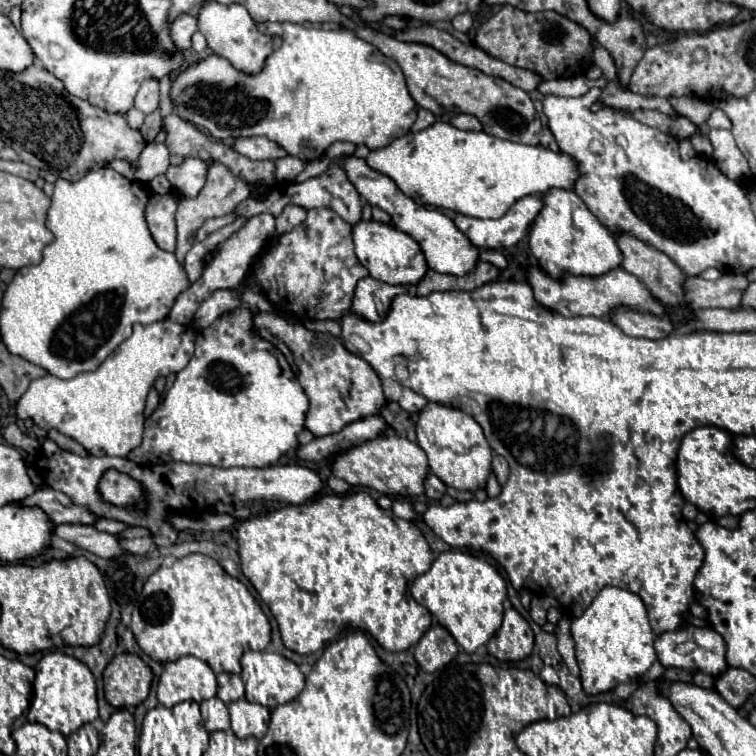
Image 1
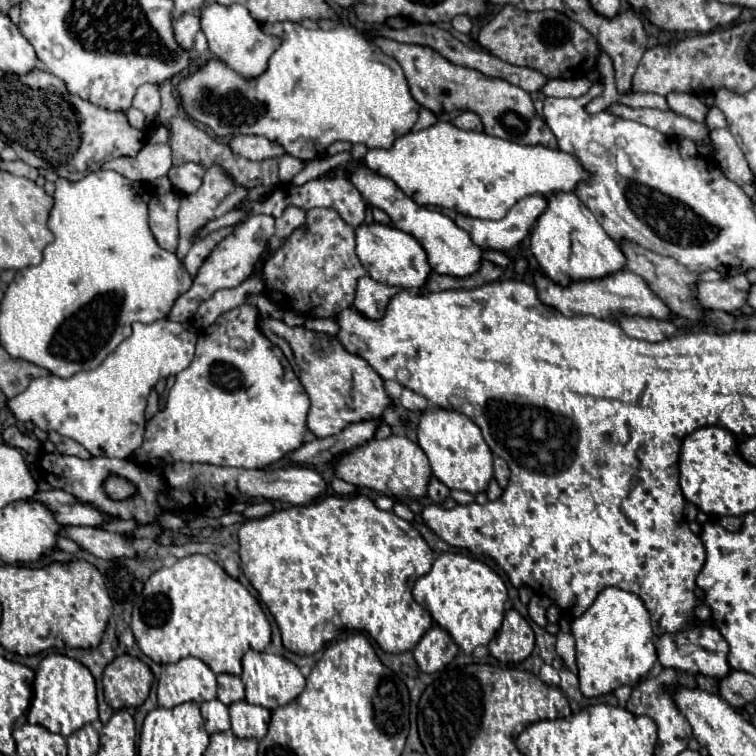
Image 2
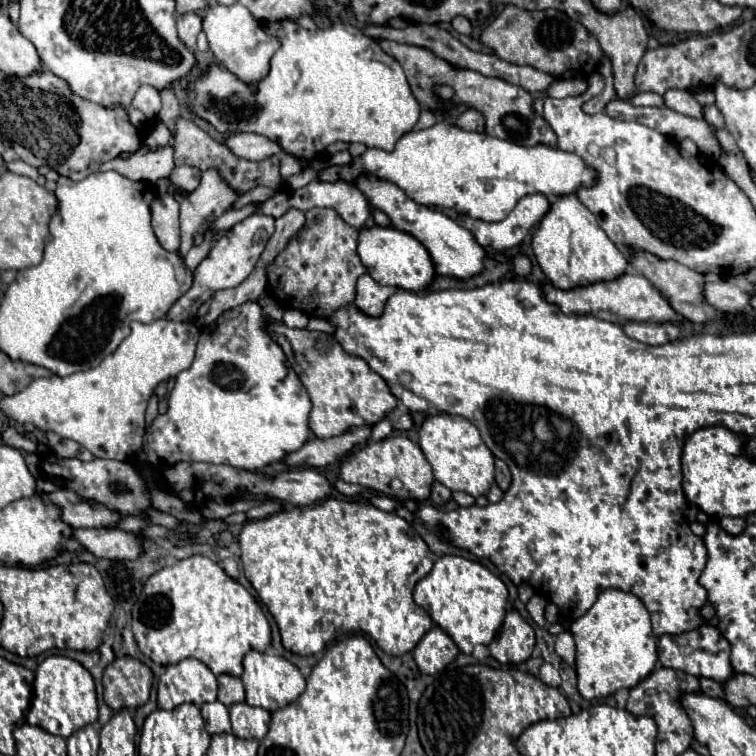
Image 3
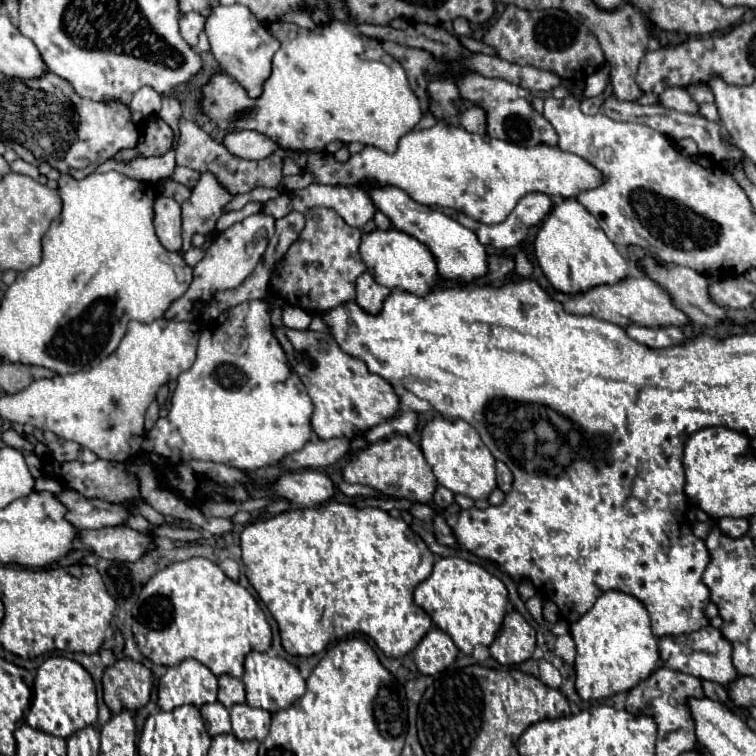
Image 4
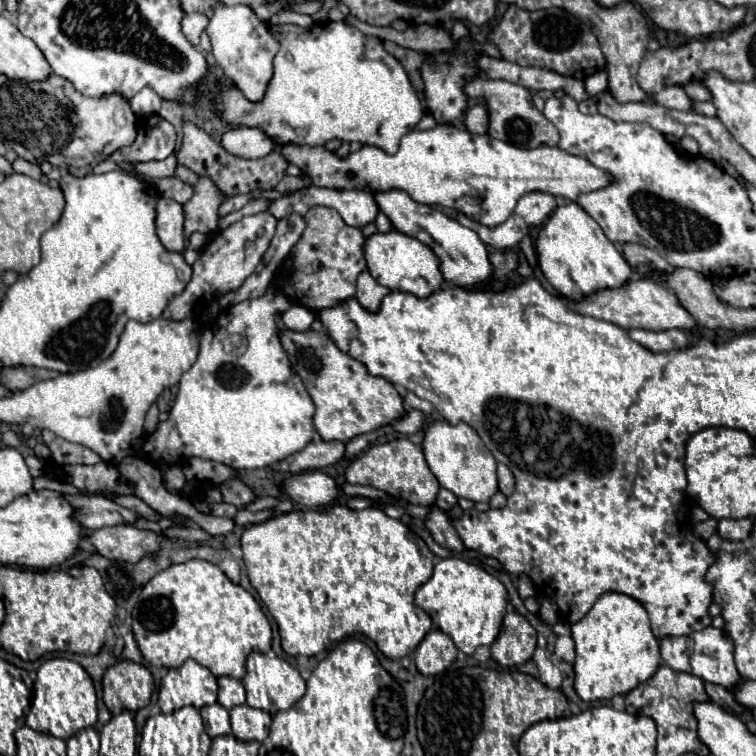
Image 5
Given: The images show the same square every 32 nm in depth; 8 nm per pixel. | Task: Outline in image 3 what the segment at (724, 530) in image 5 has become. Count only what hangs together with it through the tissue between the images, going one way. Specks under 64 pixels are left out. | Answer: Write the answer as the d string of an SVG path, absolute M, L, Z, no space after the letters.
M726 516L726 518L720 518L720 526L730 532L730 534L740 534L744 530L744 518L732 518L732 516Z

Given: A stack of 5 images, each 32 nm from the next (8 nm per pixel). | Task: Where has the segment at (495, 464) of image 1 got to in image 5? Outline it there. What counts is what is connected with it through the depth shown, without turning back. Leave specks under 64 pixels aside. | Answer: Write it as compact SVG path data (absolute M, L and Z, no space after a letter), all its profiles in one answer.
M498 464L498 486L500 492L504 492L506 496L510 496L514 490L514 476L506 464Z

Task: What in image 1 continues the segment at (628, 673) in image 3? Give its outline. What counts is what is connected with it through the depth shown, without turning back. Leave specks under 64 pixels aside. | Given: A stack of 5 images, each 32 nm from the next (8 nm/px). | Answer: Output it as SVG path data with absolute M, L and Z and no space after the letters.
M616 586L602 588L582 616L572 620L570 632L576 642L576 660L586 694L612 690L620 682L636 682L656 660L652 646L654 634L648 624L644 602L636 594Z

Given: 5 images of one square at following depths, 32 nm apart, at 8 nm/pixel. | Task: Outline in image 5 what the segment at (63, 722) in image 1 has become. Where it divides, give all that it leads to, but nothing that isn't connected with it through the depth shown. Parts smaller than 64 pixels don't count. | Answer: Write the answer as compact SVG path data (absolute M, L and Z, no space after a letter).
M50 658L46 660L36 674L36 682L34 682L34 700L32 700L32 708L26 716L26 724L32 730L44 732L44 734L52 734L56 738L70 738L72 734L76 734L78 730L86 728L86 726L94 726L98 718L98 710L96 710L96 690L92 684L92 678L88 676L88 672L72 660L66 658Z

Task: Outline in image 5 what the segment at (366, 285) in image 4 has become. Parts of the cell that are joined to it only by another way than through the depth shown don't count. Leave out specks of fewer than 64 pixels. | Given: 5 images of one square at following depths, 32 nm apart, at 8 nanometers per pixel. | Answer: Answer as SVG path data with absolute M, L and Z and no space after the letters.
M364 270L357 278L356 284L356 300L360 302L360 306L364 306L370 312L378 312L382 298L390 294L390 290L386 286L380 286L368 270Z

